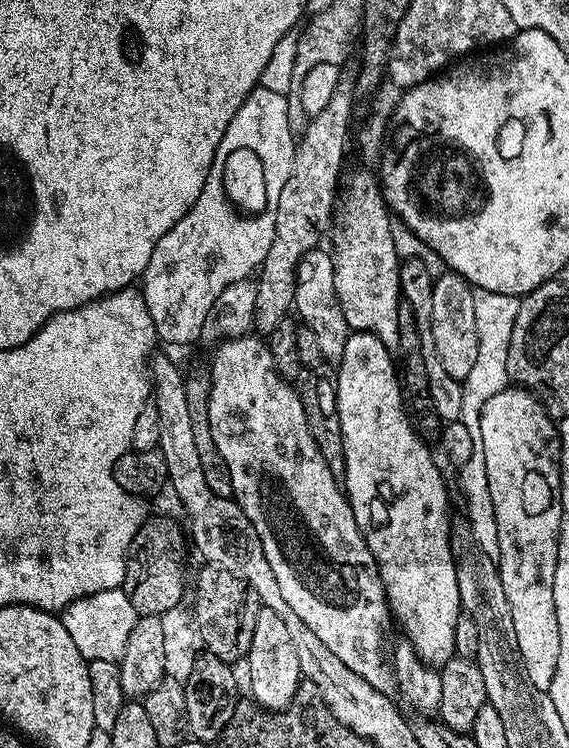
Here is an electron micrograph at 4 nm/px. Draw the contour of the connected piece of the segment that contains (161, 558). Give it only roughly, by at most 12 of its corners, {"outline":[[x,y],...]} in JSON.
{"outline":[[151,516],[128,544],[137,617],[181,607],[184,528]]}

